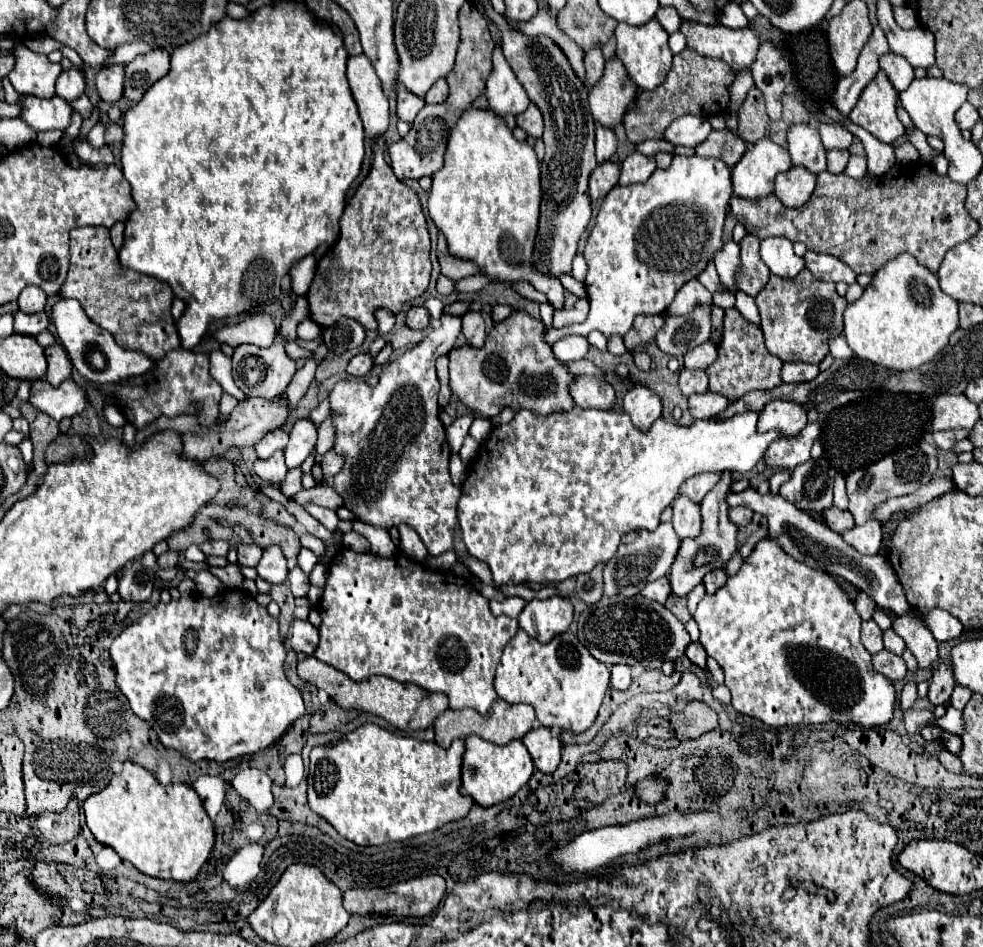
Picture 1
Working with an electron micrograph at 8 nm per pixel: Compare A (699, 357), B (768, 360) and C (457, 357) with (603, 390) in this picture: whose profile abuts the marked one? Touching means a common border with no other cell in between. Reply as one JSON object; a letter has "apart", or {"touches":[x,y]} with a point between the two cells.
{"A":"apart","B":"apart","C":{"touches":[569,390]}}

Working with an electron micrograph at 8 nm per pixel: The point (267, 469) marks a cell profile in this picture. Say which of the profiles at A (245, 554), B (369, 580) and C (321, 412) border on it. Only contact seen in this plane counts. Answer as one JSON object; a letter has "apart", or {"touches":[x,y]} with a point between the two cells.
{"A":"apart","B":"apart","C":"apart"}

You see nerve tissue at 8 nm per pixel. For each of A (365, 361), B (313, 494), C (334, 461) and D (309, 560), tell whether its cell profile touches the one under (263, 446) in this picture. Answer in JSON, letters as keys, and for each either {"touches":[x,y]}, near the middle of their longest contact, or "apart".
{"A":"apart","B":"apart","C":"apart","D":"apart"}

